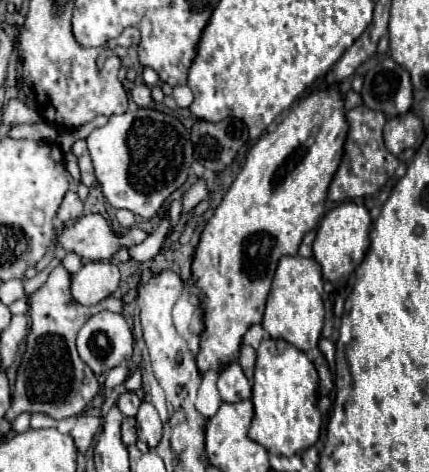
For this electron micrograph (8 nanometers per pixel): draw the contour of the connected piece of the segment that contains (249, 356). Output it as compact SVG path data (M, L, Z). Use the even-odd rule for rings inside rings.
M243 346L243 348L241 348L239 364L241 364L245 376L251 380L251 378L253 378L253 368L255 368L255 350L253 350L251 346Z

